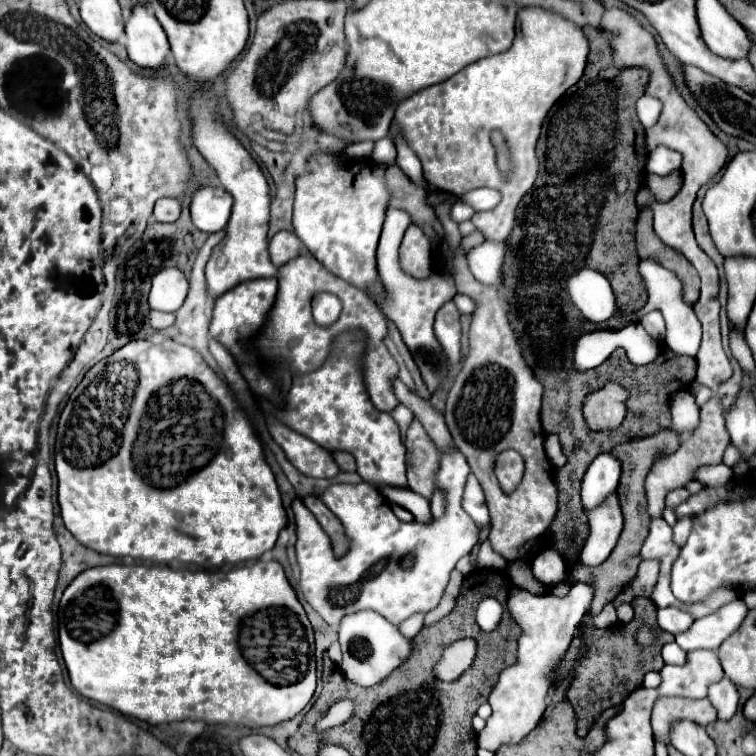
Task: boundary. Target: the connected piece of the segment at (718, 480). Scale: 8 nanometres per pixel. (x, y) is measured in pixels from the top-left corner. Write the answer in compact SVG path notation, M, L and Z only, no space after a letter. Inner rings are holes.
M724 464L704 466L704 468L700 468L700 470L696 472L696 480L702 482L702 484L706 484L706 486L712 486L712 488L730 482L732 476L734 476L732 470L730 470L728 466L724 466Z

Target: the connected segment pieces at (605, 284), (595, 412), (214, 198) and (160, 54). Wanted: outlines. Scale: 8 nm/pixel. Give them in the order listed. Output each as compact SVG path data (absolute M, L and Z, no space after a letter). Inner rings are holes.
M582 268L568 278L568 296L582 316L590 322L606 322L620 310L610 282L592 268Z
M608 382L604 388L588 394L583 406L588 427L592 431L618 428L627 413L628 397L629 392L618 382ZM614 420L617 420L617 423Z
M202 186L192 194L190 202L190 216L192 224L202 232L218 232L226 226L230 218L232 196L222 188Z
M144 6L132 10L130 20L126 22L126 48L130 60L140 68L162 70L168 64L170 44L168 38L156 20Z

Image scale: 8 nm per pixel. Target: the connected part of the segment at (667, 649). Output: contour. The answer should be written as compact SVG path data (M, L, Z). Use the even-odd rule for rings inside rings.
M672 642L672 644L666 644L664 648L662 648L662 658L664 658L664 662L666 664L686 664L686 652L676 644L676 642Z

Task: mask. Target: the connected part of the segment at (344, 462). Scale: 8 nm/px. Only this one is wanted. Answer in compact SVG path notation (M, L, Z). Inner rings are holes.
M334 452L334 458L336 458L336 462L340 464L340 470L346 470L346 472L354 472L354 470L356 470L356 460L354 460L352 454Z

